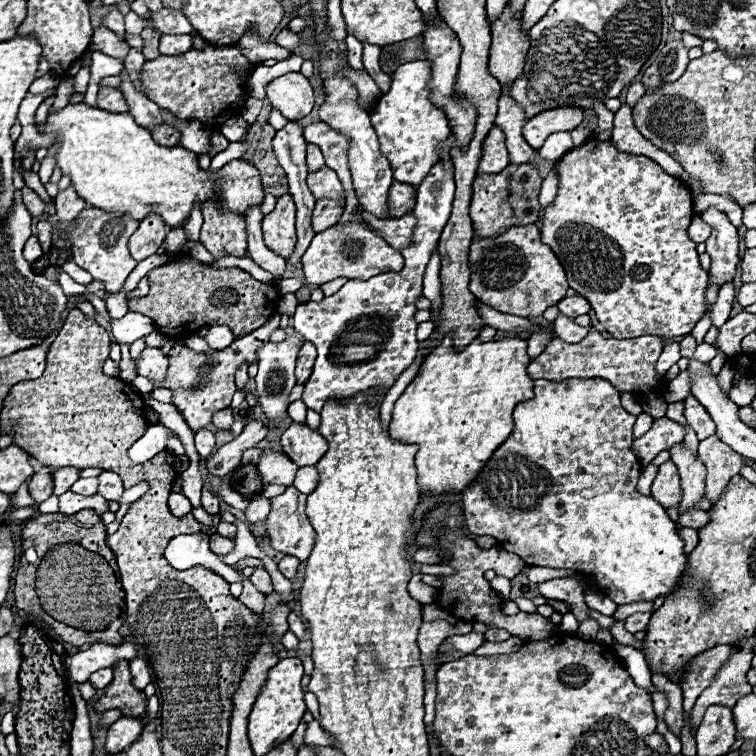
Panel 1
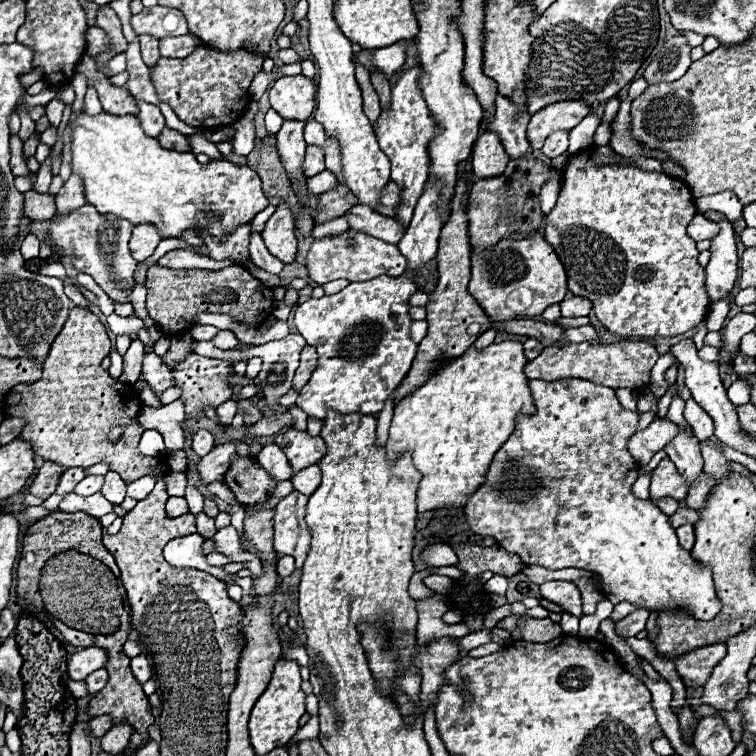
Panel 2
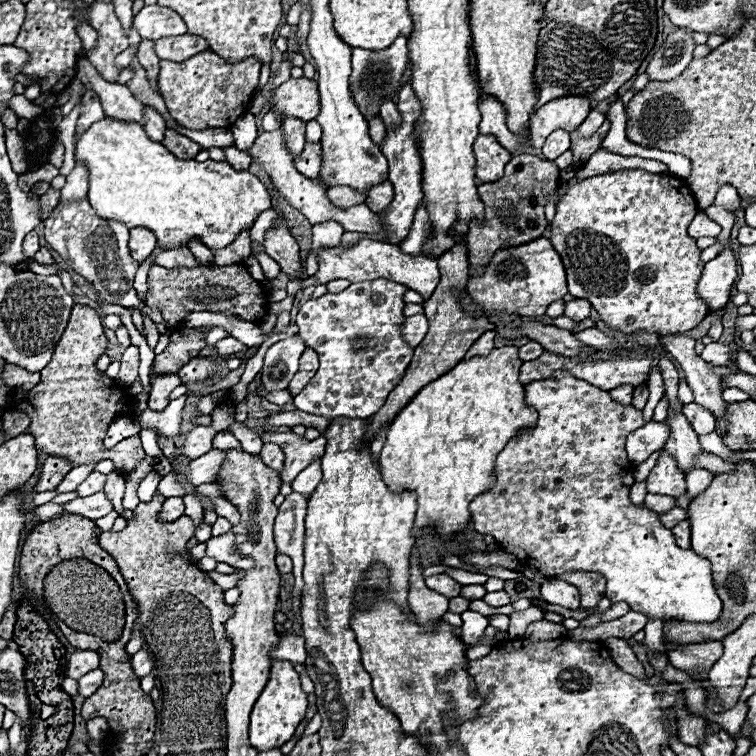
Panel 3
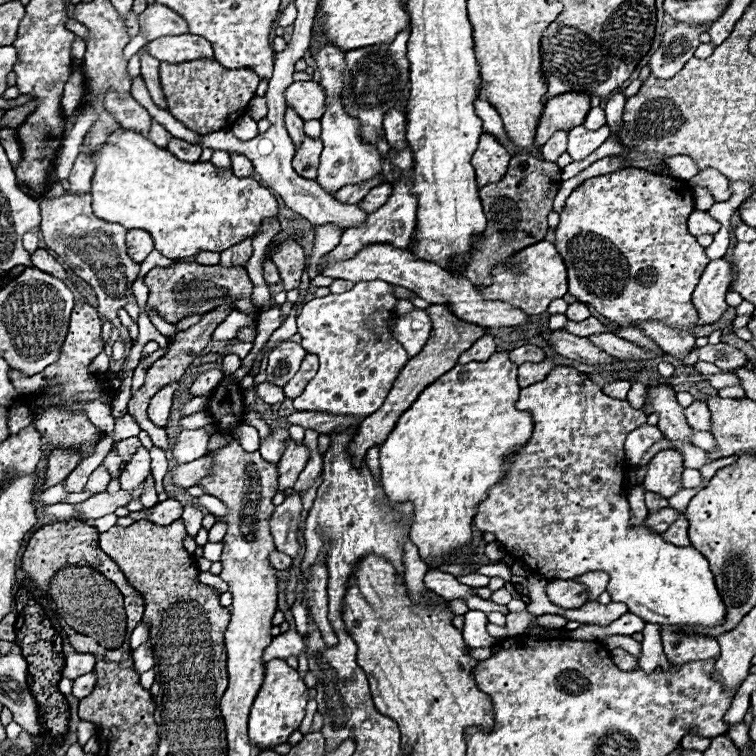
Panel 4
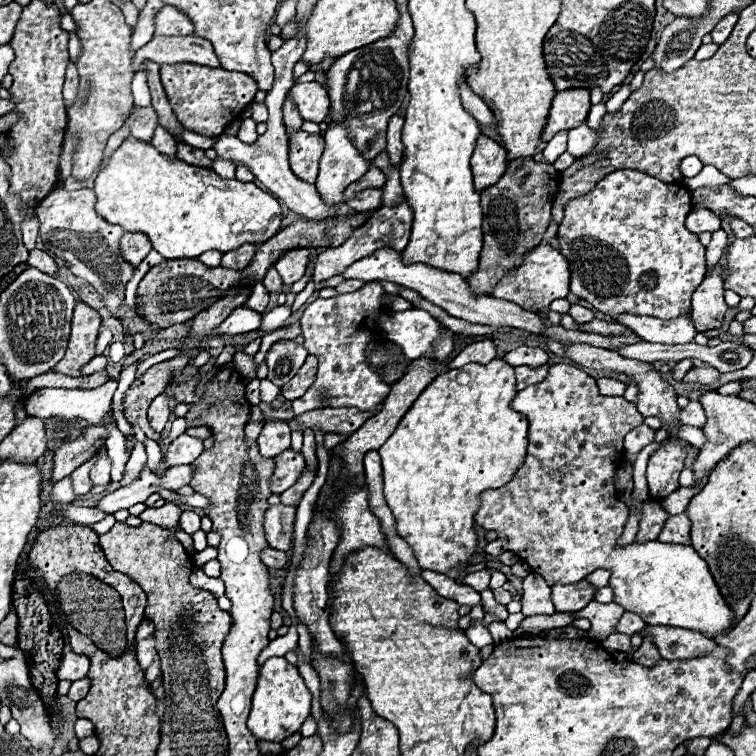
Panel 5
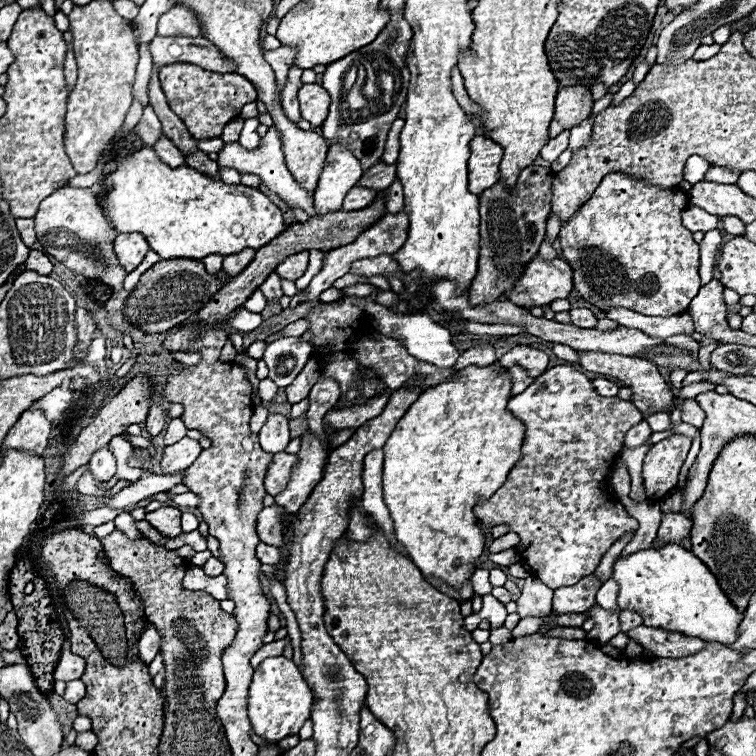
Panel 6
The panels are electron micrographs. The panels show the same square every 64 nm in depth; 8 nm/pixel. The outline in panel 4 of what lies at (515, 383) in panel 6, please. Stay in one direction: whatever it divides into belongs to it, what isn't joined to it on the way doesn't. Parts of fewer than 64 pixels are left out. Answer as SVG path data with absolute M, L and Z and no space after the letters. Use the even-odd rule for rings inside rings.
M544 358L542 362L524 362L520 364L518 368L518 382L520 386L530 386L530 384L536 384L540 380L544 380L548 376L550 370L554 370L558 364L550 358Z

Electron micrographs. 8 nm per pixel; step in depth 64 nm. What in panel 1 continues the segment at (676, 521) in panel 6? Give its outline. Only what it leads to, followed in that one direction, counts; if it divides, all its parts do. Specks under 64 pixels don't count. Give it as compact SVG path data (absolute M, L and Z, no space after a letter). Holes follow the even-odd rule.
M682 528L682 530L680 530L680 536L682 536L682 540L684 540L686 552L690 554L690 552L696 548L696 544L698 544L698 532L692 530L692 528Z

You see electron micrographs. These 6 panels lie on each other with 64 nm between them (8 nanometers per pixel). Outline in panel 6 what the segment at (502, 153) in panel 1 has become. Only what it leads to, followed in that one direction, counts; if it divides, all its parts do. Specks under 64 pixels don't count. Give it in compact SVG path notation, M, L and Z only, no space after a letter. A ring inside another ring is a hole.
M476 136L470 144L472 156L470 156L470 164L468 164L468 180L470 180L470 192L476 192L478 196L494 186L500 178L500 160L504 156L504 150L500 144L484 138L484 136Z

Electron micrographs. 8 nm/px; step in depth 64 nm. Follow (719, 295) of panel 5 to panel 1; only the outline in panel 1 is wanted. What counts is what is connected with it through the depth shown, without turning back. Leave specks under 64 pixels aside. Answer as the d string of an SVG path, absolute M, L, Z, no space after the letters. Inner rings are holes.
M706 208L700 218L714 230L712 236L706 240L706 252L712 258L710 276L718 286L722 286L736 274L738 230L730 224L728 216L716 208Z

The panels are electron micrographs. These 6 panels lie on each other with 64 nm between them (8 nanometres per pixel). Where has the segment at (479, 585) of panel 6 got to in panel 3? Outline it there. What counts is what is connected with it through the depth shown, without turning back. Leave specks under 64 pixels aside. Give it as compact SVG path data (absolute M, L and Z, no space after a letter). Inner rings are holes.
M448 568L446 574L452 576L456 582L460 582L462 586L466 586L466 584L486 584L486 580L490 578L488 574L472 574L472 572L466 572L466 570L460 570L460 568Z

